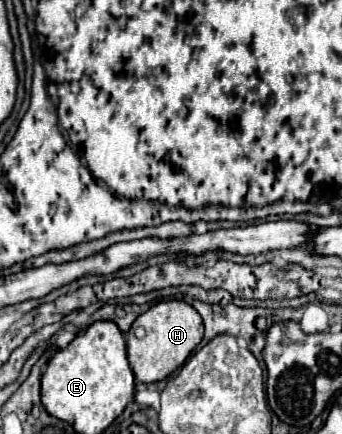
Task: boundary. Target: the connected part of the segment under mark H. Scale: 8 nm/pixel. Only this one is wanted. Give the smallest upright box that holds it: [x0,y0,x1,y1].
[125,300,203,382]

